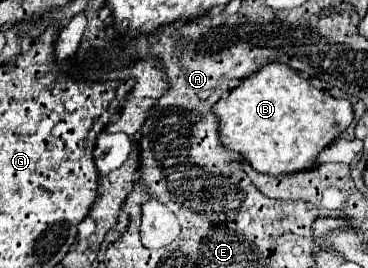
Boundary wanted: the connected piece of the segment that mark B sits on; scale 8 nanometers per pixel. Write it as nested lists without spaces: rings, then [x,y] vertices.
[[[272,62],[244,78],[226,98],[220,98],[212,112],[220,122],[220,142],[240,154],[256,172],[278,176],[308,168],[312,160],[330,146],[350,124],[352,104],[332,98],[314,88],[288,64]]]

